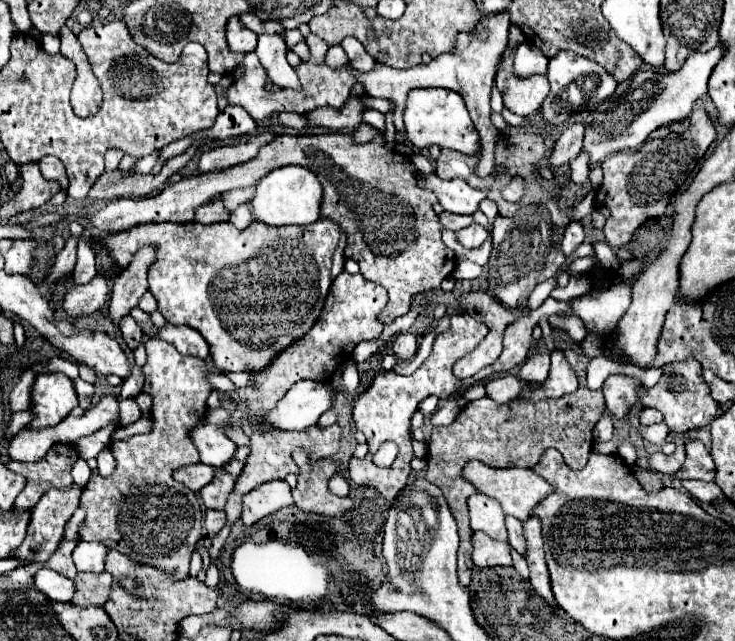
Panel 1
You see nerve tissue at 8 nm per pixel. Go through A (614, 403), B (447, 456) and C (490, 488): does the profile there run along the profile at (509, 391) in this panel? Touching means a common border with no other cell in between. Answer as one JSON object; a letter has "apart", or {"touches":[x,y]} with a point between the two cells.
{"A":"apart","B":{"touches":[500,403]},"C":"apart"}

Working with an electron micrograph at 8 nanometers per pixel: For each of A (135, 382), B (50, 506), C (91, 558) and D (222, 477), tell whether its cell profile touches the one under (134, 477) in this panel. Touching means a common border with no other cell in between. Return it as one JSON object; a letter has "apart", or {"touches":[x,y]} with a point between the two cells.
{"A":{"touches":[143,378]},"B":{"touches":[80,495]},"C":{"touches":[96,542]},"D":{"touches":[200,501]}}

